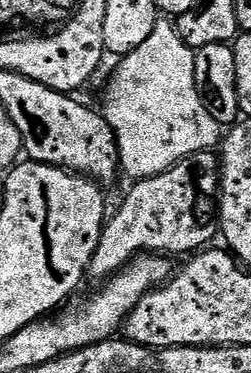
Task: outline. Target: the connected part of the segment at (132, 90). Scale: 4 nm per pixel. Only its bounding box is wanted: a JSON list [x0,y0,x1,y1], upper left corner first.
[103,18,223,181]

